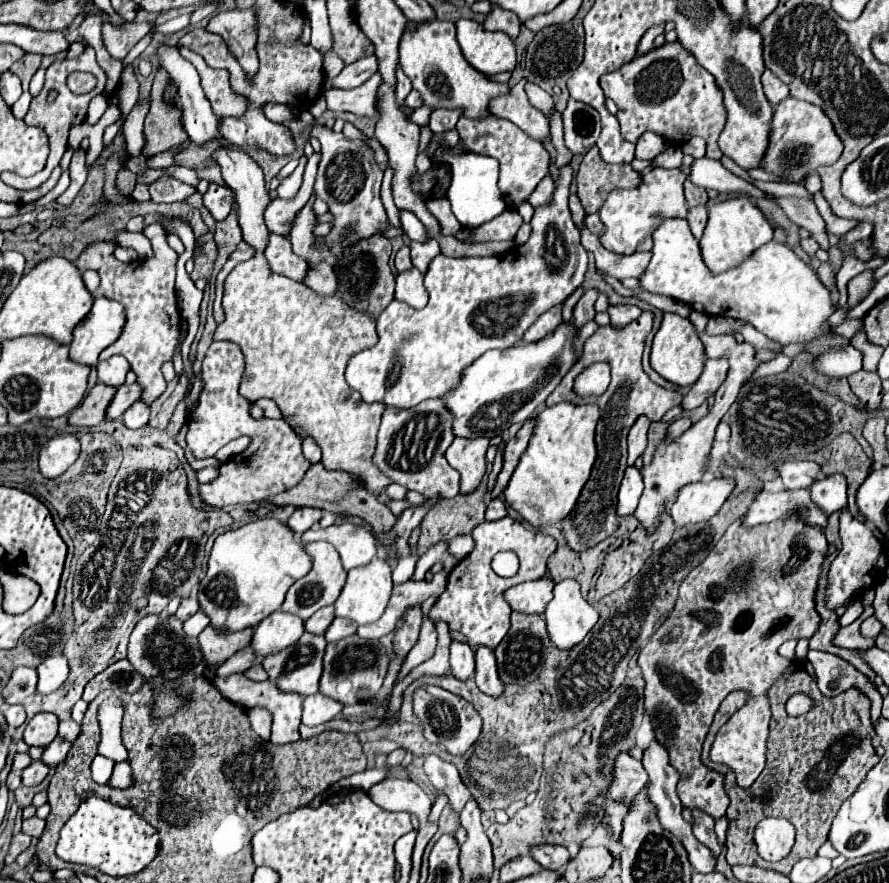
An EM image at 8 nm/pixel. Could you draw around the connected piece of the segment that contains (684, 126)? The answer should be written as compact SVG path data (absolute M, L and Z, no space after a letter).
M678 41L664 43L646 55L634 57L618 71L606 73L600 79L600 87L604 95L618 105L616 117L626 141L636 143L644 131L654 131L674 145L684 145L690 137L698 135L706 141L706 155L710 159L722 157L722 151L716 143L726 121L722 91L718 89L714 77L706 69L698 67L694 55L688 53Z

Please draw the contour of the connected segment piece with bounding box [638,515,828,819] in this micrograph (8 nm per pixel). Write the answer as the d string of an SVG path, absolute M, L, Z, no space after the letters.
M788 515L786 519L778 519L778 521L772 521L772 523L762 523L762 525L754 525L754 527L746 527L742 523L742 519L734 521L728 531L724 533L724 537L714 545L714 549L708 553L708 557L694 569L688 573L688 577L682 581L680 585L680 591L678 591L678 599L676 599L676 605L672 609L672 613L666 617L666 621L658 627L658 631L654 631L654 635L650 637L650 641L646 643L646 647L640 651L640 657L638 657L638 665L640 669L644 669L644 681L646 681L646 713L652 717L654 725L656 725L656 739L660 743L664 743L668 747L668 753L670 753L670 763L672 767L680 773L680 781L678 781L678 797L682 799L682 805L684 807L698 807L702 811L706 811L708 815L712 815L714 819L716 817L722 817L726 815L726 809L728 809L728 795L726 795L726 789L724 789L724 783L722 783L722 775L708 769L706 765L702 765L700 761L700 753L702 753L702 743L706 739L706 733L712 725L712 719L714 719L714 713L718 711L722 699L734 691L734 689L744 689L750 693L750 699L748 703L742 707L742 711L736 711L732 715L732 729L734 733L742 733L742 741L746 743L752 743L752 739L762 739L762 765L760 765L760 773L764 769L764 761L766 761L766 741L768 741L768 725L770 725L770 707L768 707L768 699L766 699L766 689L774 683L774 679L778 679L786 669L788 669L788 661L782 659L778 655L778 647L788 641L788 639L804 639L804 637L812 637L816 633L816 629L820 627L820 615L816 613L816 603L814 603L814 595L816 595L816 589L818 589L818 579L820 579L820 573L822 573L822 565L826 561L826 555L828 555L828 541L826 541L826 535L822 531L822 527L814 527L814 525L806 525L802 523L802 519L798 519L798 515Z

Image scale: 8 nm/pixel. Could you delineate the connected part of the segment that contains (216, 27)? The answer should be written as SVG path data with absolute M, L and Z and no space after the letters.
M222 11L210 17L206 31L218 33L224 37L230 53L244 67L248 77L258 69L256 57L256 19L254 11Z

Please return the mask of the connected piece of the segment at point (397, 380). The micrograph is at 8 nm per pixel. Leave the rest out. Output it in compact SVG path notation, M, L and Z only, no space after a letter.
M570 165L558 167L560 175L554 183L554 193L550 203L536 207L534 217L530 221L532 233L524 245L518 245L508 251L508 255L496 257L464 257L452 259L446 255L436 255L430 265L428 273L424 275L424 285L430 295L428 305L422 311L414 309L394 309L394 301L380 313L376 329L378 329L378 343L370 349L356 353L346 369L346 381L354 387L366 403L382 401L388 407L402 407L410 409L424 399L442 397L454 383L458 383L458 375L474 359L484 355L490 349L508 349L522 341L526 329L550 307L564 303L568 295L582 285L588 257L586 249L580 243L580 231L576 229L570 209L568 209L568 195L574 171Z

